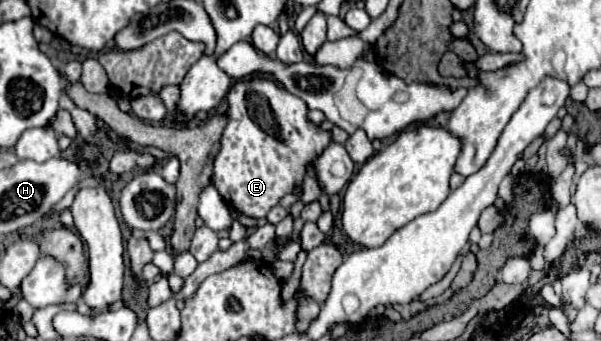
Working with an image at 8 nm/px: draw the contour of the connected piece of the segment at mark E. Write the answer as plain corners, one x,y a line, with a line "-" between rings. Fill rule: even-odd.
267,77
237,80
227,100
227,124
221,134
221,148
213,158
213,186
233,210
259,220
283,196
293,194
303,184
309,166
315,170
321,152
333,142
331,132
309,122
305,102

